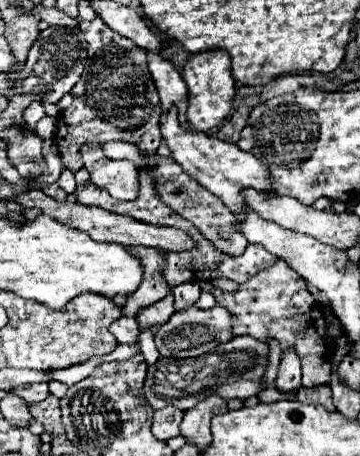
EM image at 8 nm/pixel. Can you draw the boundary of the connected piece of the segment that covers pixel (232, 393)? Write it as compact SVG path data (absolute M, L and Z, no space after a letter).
M236 336L230 342L214 348L214 352L208 352L206 356L198 356L198 358L176 360L176 358L160 356L160 360L154 366L150 366L146 374L146 382L144 382L146 402L154 410L174 406L186 412L212 394L218 394L224 400L232 400L232 398L246 400L262 390L260 382L264 378L266 366L268 366L268 344L254 340L250 336Z

